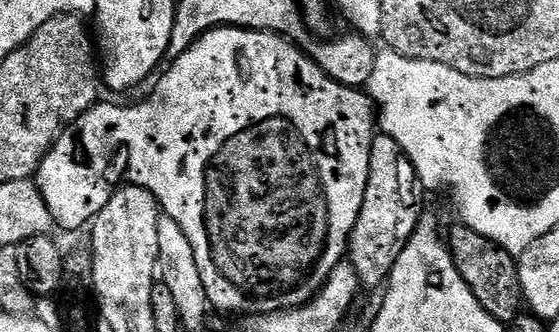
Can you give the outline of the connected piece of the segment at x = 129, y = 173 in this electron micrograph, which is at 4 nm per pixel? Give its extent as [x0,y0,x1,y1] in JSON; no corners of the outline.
[36,28,376,316]

